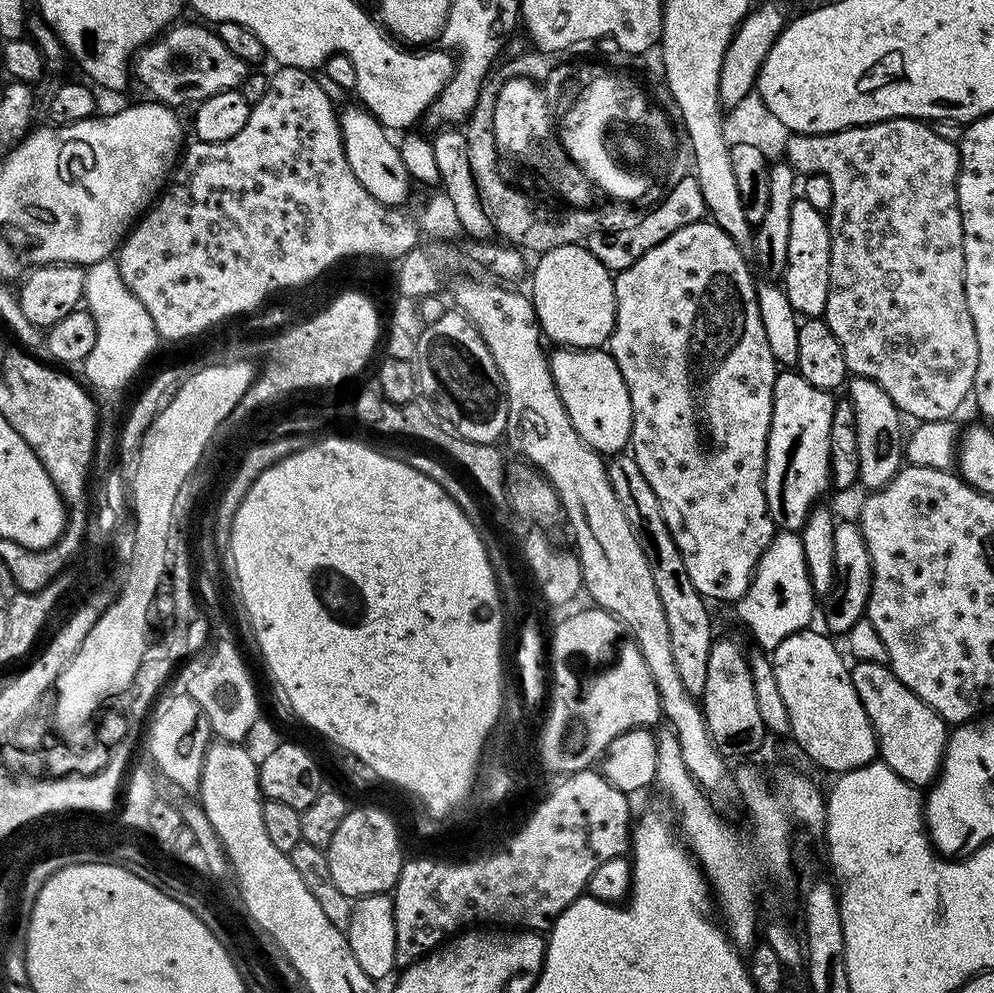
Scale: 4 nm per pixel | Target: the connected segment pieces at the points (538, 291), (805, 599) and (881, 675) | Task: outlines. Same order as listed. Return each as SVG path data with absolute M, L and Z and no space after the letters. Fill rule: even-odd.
M583 243L568 244L539 253L536 269L532 272L532 292L530 299L536 308L536 317L540 323L541 333L553 340L553 345L566 348L603 349L612 337L616 321L616 299L613 273Z
M779 531L763 552L752 576L751 586L734 608L763 651L771 652L790 634L805 631L814 614L816 593L807 573L806 556L797 533Z
M855 661L851 665L854 690L866 710L876 735L879 759L898 778L917 790L924 790L940 774L944 751L948 745L949 725L914 690L903 684L887 664Z

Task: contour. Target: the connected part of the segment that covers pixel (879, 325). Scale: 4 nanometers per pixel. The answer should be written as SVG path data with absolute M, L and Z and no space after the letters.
M884 120L881 124L863 124L860 128L843 128L841 132L827 132L826 134L818 134L817 136L801 136L792 134L788 137L788 145L784 150L787 164L792 167L793 172L797 174L822 174L826 178L830 178L830 186L834 186L834 202L832 203L831 212L827 213L826 219L828 229L830 230L830 286L826 294L826 310L822 319L830 326L830 330L834 330L834 338L838 338L838 346L842 346L842 354L846 358L846 366L852 376L865 376L874 382L878 382L878 386L882 386L882 390L886 390L886 394L890 394L890 398L894 402L894 406L900 409L905 417L913 416L913 421L923 422L926 420L952 420L955 412L964 404L964 399L973 395L972 387L974 386L974 378L978 370L978 338L974 330L974 318L970 318L970 306L966 302L966 282L964 281L964 231L962 230L962 214L958 206L958 190L956 183L958 182L958 174L960 173L960 149L955 143L947 141L941 135L936 134L931 123L922 120Z

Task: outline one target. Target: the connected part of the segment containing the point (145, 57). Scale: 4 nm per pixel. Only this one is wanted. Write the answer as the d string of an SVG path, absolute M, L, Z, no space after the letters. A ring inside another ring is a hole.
M184 23L167 29L152 43L144 45L134 57L135 79L136 76L140 79L141 86L152 95L149 97L176 110L183 104L195 106L219 92L239 89L250 71L249 64L231 53L211 27L203 23Z

